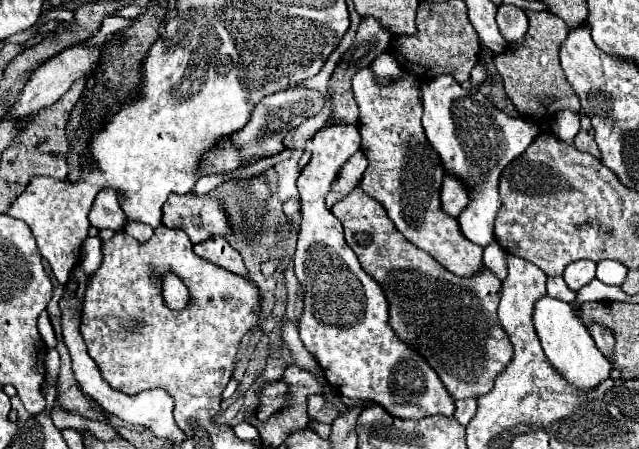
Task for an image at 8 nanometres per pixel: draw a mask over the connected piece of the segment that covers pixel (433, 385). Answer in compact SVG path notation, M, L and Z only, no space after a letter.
M328 125L322 127L312 137L312 159L302 169L298 177L298 191L302 197L302 225L298 231L298 247L293 257L296 277L304 291L304 313L300 317L300 339L304 347L316 357L320 363L326 381L332 389L346 397L362 399L368 397L368 389L372 389L368 401L382 405L382 409L398 419L422 419L428 415L454 415L454 399L446 391L444 383L430 367L430 363L410 349L388 325L388 301L382 287L362 269L354 251L344 243L342 225L330 213L324 199L326 193L336 179L336 171L340 165L360 149L360 133L356 125Z

